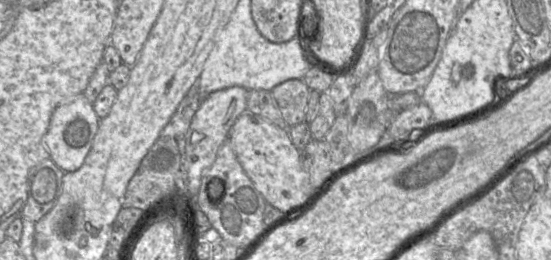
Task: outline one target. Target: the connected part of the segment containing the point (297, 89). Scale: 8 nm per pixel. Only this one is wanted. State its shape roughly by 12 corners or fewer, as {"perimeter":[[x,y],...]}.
{"perimeter":[[303,79],[271,90],[287,128],[305,122],[310,91]]}

